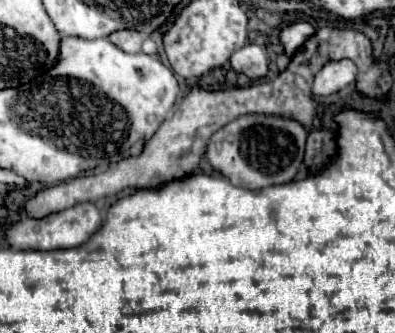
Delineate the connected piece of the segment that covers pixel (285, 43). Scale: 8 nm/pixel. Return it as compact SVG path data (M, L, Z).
M305 20L299 22L291 22L285 28L281 28L279 32L279 42L285 48L285 54L291 58L295 56L295 52L317 32L317 28Z

